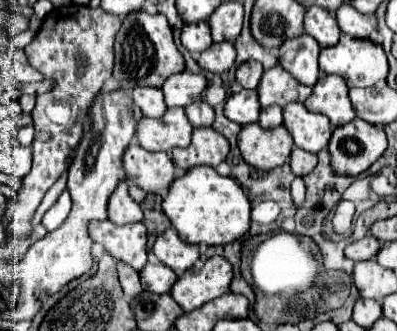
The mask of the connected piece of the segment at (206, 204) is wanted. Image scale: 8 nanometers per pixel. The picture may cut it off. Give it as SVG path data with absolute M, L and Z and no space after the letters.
M198 165L188 169L182 177L176 177L162 201L162 209L172 221L180 239L188 243L224 245L244 235L250 227L250 201L242 187L236 179L222 177L210 167Z

